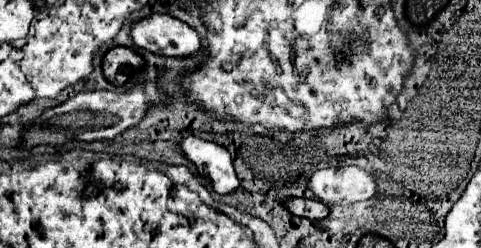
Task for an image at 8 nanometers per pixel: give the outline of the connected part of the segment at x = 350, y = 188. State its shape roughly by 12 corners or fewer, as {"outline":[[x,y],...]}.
{"outline":[[360,167],[320,169],[310,189],[326,205],[368,201],[376,177]]}

